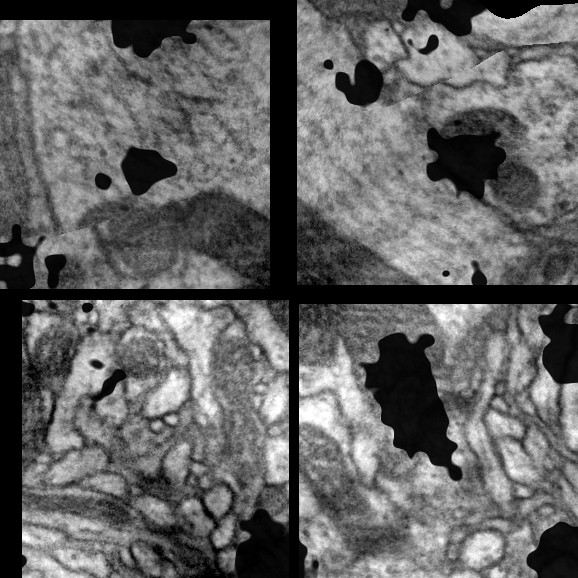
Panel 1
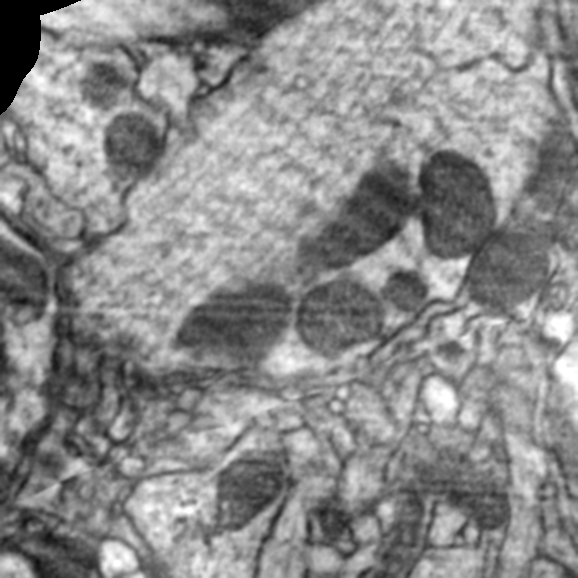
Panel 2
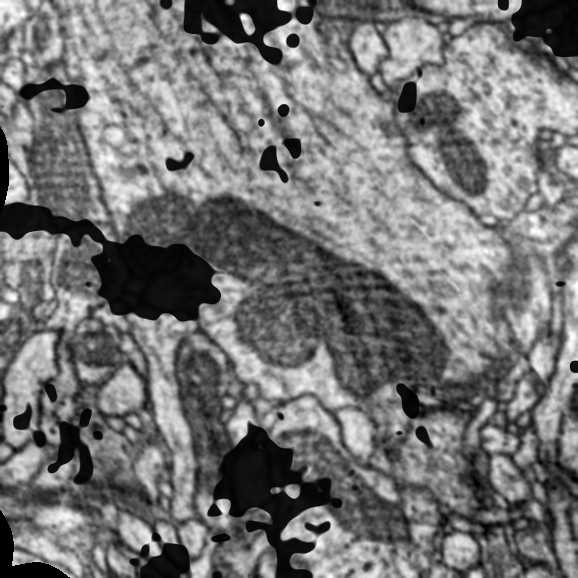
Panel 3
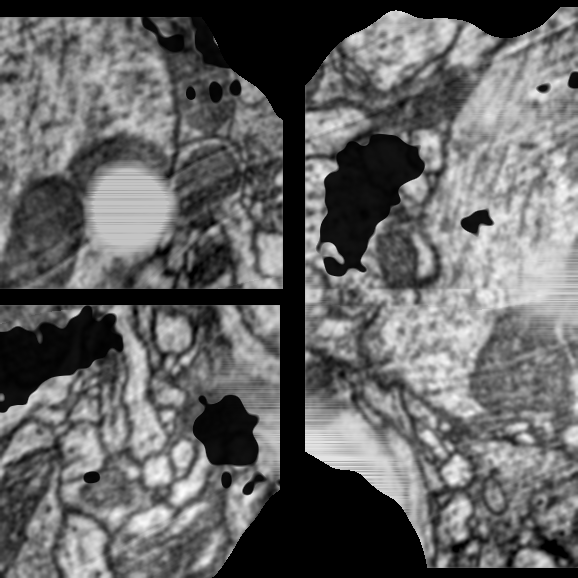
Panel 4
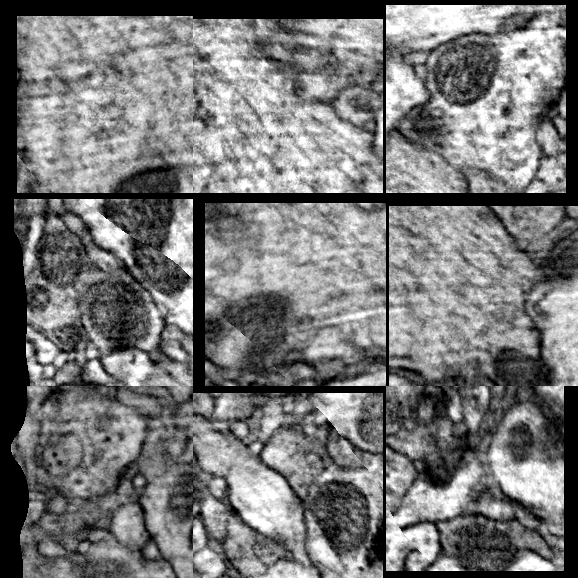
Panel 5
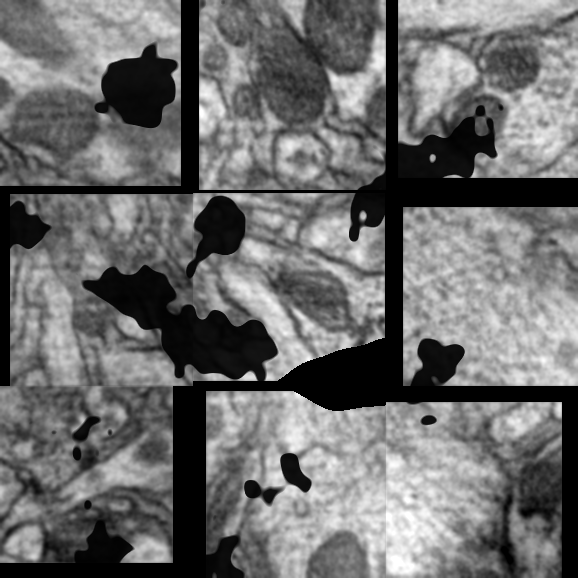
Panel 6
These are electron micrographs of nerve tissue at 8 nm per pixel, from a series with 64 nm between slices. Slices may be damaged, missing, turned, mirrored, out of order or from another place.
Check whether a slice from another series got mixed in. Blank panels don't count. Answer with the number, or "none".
none

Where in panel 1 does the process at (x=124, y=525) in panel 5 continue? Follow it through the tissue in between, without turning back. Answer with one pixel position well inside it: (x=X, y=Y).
(x=149, y=560)

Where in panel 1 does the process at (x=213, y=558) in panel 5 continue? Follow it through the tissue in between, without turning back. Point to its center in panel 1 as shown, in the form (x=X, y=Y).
(x=219, y=500)

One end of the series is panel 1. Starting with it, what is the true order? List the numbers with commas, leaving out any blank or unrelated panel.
1, 3, 4, 2, 6, 5

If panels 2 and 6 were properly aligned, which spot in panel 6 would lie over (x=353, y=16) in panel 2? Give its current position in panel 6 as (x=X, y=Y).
(x=446, y=219)

